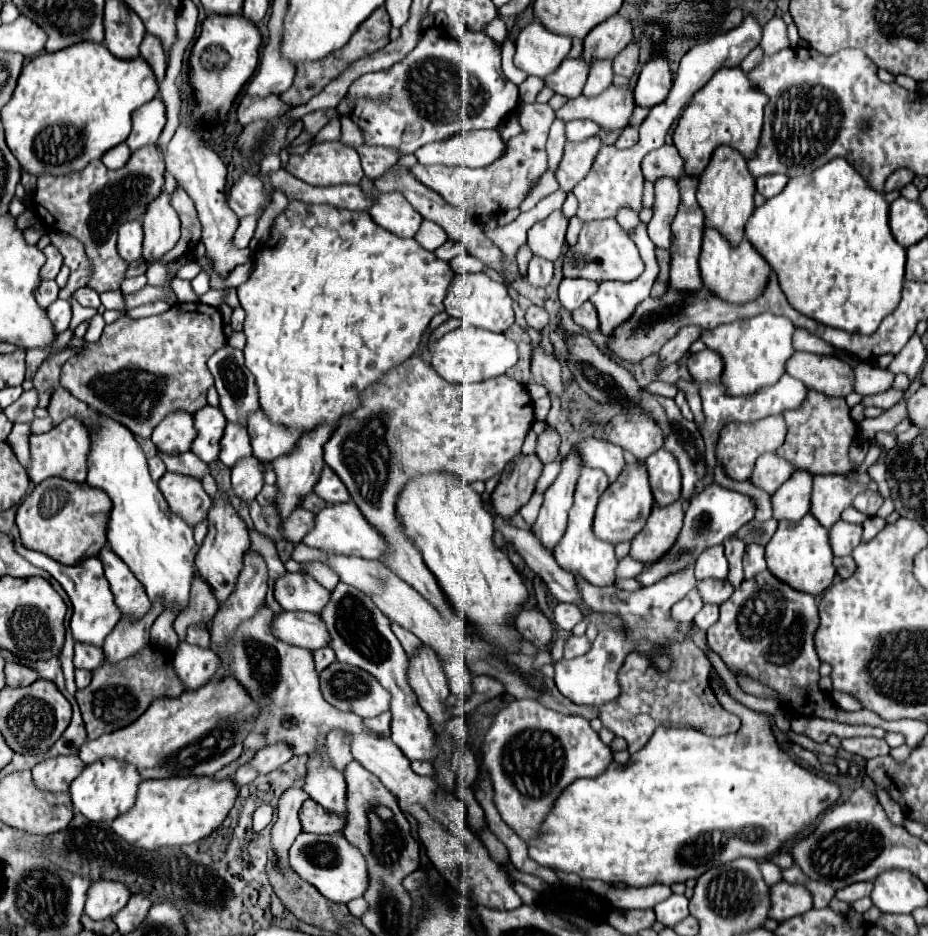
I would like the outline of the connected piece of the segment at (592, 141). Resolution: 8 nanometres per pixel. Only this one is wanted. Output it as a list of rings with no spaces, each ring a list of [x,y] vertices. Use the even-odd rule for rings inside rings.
[[[592,136],[580,144],[570,144],[570,142],[566,144],[564,158],[562,158],[560,166],[556,168],[556,180],[558,180],[562,192],[572,192],[572,188],[582,178],[586,178],[600,146],[602,146],[600,136]]]

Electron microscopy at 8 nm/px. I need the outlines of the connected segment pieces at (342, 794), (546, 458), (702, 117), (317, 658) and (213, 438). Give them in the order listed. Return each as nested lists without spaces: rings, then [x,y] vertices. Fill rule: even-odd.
[[[320,742],[318,750],[308,756],[308,774],[306,774],[306,784],[304,792],[318,802],[322,808],[328,812],[340,814],[344,820],[348,818],[346,814],[346,780],[344,774],[336,772],[330,766],[320,766],[318,758],[324,748],[324,742]]]
[[[548,428],[544,434],[538,436],[538,446],[536,446],[536,456],[544,462],[550,464],[558,458],[558,444],[560,444],[560,436],[554,428]]]
[[[740,66],[718,70],[710,82],[694,94],[674,128],[674,146],[684,158],[684,172],[700,176],[708,166],[714,148],[722,144],[734,146],[744,158],[750,158],[760,140],[766,102],[766,94],[752,86]]]
[[[318,648],[318,650],[312,650],[312,656],[314,656],[314,664],[316,664],[316,670],[324,670],[330,662],[334,662],[334,652],[332,648]]]
[[[206,406],[194,414],[194,426],[198,430],[196,440],[192,442],[192,452],[204,462],[218,460],[220,438],[226,428],[226,418],[220,408]]]

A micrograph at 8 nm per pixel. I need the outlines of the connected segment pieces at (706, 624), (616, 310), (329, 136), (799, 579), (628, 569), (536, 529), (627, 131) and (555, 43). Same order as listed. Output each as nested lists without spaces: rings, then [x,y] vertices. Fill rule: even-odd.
[[[706,604],[706,606],[694,616],[694,624],[696,624],[700,630],[708,630],[716,620],[718,620],[718,606],[716,606],[716,604]]]
[[[640,224],[640,226],[638,226],[638,230],[636,230],[636,232],[632,232],[632,238],[634,238],[634,242],[636,242],[636,246],[638,246],[642,260],[644,260],[644,264],[646,264],[646,270],[644,270],[642,278],[640,278],[638,282],[630,282],[630,284],[600,282],[598,292],[596,292],[594,296],[590,296],[590,302],[592,302],[592,304],[596,306],[596,310],[598,310],[598,318],[600,318],[600,332],[602,332],[604,336],[610,336],[610,334],[614,332],[614,326],[618,326],[618,324],[626,322],[626,320],[630,318],[630,314],[634,312],[636,304],[638,304],[638,302],[642,302],[646,296],[650,296],[652,284],[654,284],[654,280],[656,280],[656,276],[658,276],[659,273],[658,262],[656,262],[656,248],[654,248],[654,244],[652,244],[652,242],[650,242],[650,238],[648,238],[647,225]]]
[[[332,118],[318,134],[316,134],[316,142],[324,142],[324,140],[338,140],[340,136],[340,120]]]
[[[806,514],[800,522],[778,522],[778,530],[772,540],[766,544],[766,562],[768,570],[774,572],[776,578],[788,582],[792,588],[800,592],[808,592],[812,596],[822,594],[834,580],[834,552],[830,546],[830,532],[822,528],[812,514]]]
[[[622,558],[618,568],[616,568],[616,578],[636,578],[638,572],[644,570],[644,564],[642,562],[636,562],[632,558]]]
[[[570,452],[566,458],[562,458],[560,476],[544,492],[544,504],[540,508],[538,520],[532,526],[532,532],[548,550],[558,546],[558,542],[562,540],[562,534],[566,532],[566,518],[574,502],[574,486],[580,470],[582,470],[582,464],[578,456]]]
[[[626,126],[620,134],[620,138],[616,140],[618,148],[630,148],[638,142],[638,126]]]
[[[534,20],[524,26],[516,38],[514,64],[534,76],[552,74],[570,52],[572,38],[550,32],[542,22]]]

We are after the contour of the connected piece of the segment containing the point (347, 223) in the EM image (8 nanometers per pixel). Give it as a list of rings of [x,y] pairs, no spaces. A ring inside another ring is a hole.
[[[290,202],[288,208],[274,220],[270,238],[254,252],[254,272],[250,274],[248,282],[238,286],[238,298],[242,308],[246,310],[244,320],[244,334],[246,334],[246,368],[256,378],[258,398],[264,414],[272,424],[284,426],[284,428],[298,428],[300,432],[312,432],[316,426],[330,426],[336,430],[340,424],[338,420],[344,414],[350,414],[362,406],[364,390],[374,386],[374,382],[380,382],[394,366],[400,366],[404,360],[408,360],[422,340],[422,334],[426,332],[432,316],[440,314],[444,310],[444,296],[448,290],[448,284],[454,278],[454,272],[448,262],[438,260],[432,252],[424,250],[416,240],[412,238],[398,238],[386,230],[380,230],[372,218],[364,212],[352,212],[352,210],[338,210],[332,206],[306,206],[302,202]]]

